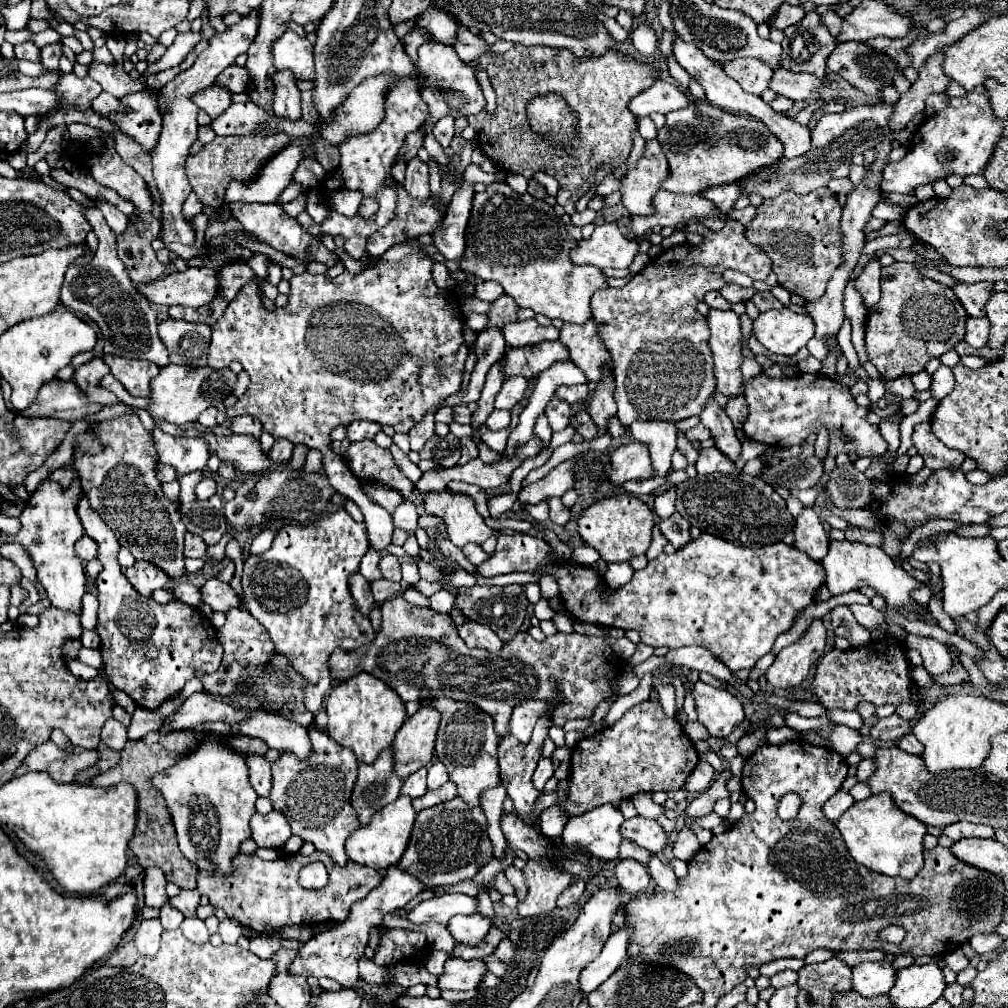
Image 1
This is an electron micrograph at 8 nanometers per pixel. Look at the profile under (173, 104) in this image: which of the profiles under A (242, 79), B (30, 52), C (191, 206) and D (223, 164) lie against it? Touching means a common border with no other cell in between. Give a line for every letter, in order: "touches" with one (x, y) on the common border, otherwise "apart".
A: touches (222, 71)
B: apart
C: touches (181, 209)
D: touches (186, 174)

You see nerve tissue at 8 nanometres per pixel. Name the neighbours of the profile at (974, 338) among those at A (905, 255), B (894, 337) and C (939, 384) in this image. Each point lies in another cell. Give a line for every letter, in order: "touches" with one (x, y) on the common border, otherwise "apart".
A: apart
B: touches (965, 328)
C: apart

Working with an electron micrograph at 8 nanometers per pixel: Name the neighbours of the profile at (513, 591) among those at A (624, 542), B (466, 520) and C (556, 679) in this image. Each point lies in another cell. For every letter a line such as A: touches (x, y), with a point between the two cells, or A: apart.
A: apart
B: apart
C: touches (512, 638)

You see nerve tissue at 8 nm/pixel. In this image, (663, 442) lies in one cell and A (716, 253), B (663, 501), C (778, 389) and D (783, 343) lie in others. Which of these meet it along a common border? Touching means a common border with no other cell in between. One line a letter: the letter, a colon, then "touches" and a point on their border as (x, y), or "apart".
A: touches (651, 418)
B: apart
C: apart
D: apart

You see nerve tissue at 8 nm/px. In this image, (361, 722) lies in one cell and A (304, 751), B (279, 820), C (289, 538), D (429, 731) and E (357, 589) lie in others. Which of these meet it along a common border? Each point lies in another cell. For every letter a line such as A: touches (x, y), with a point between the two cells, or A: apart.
A: apart
B: apart
C: touches (330, 690)
D: touches (398, 730)
E: apart

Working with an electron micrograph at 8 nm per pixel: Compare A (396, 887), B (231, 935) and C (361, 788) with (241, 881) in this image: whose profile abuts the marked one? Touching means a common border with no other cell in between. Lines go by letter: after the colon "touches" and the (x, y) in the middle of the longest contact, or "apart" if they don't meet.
A: touches (358, 900)
B: touches (237, 921)
C: apart

